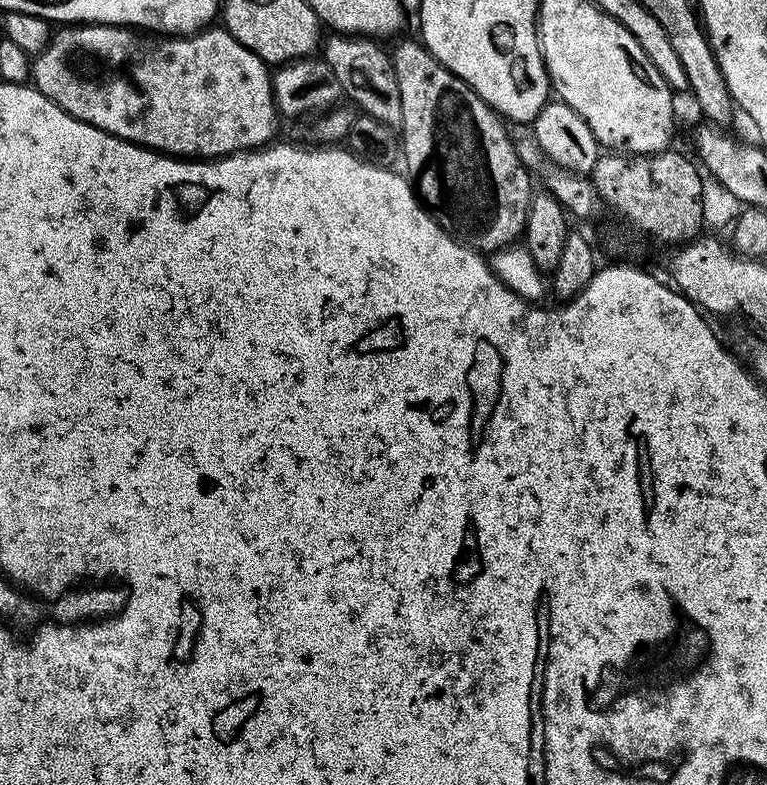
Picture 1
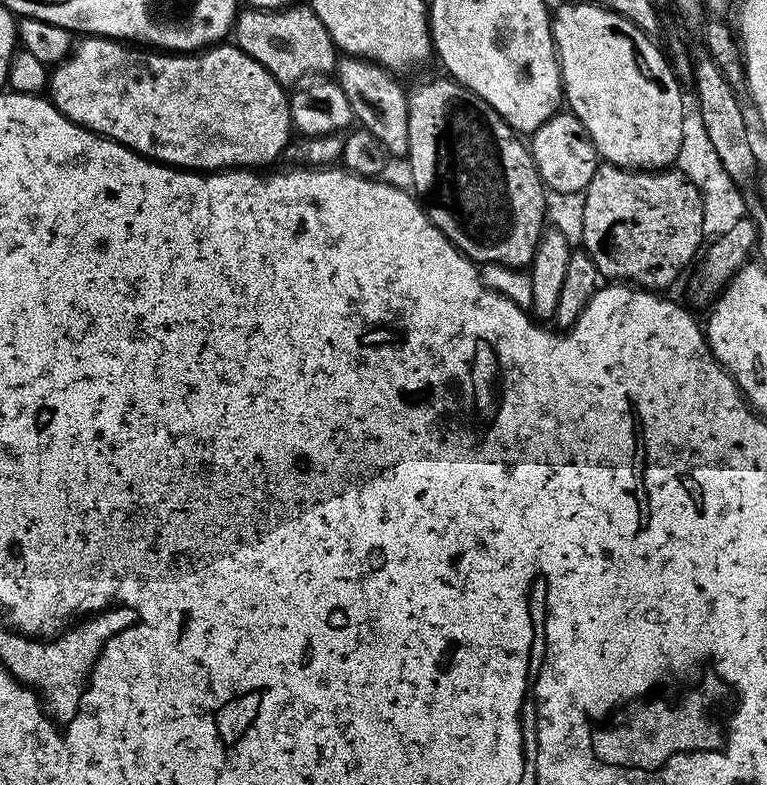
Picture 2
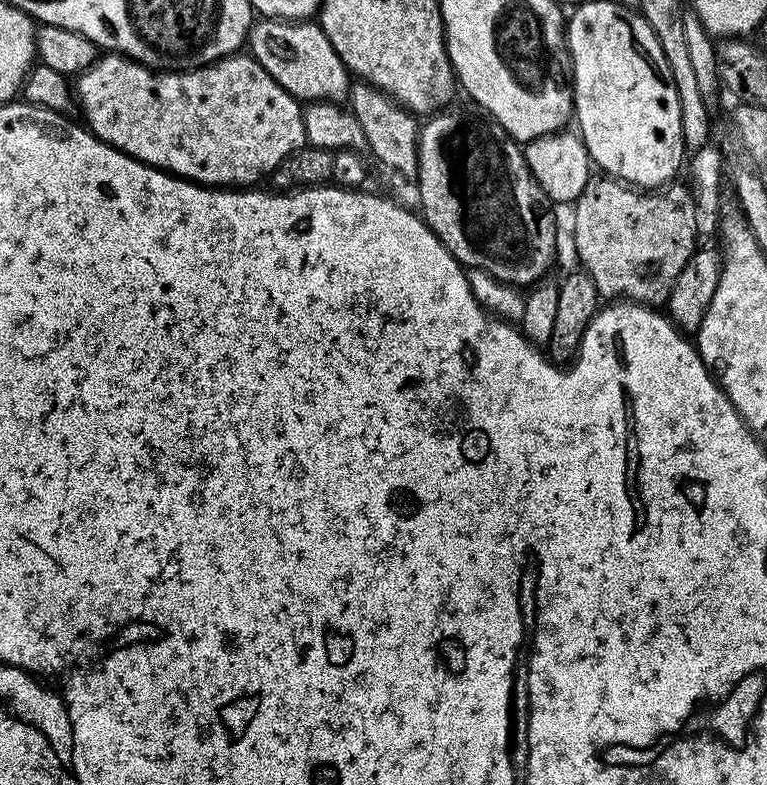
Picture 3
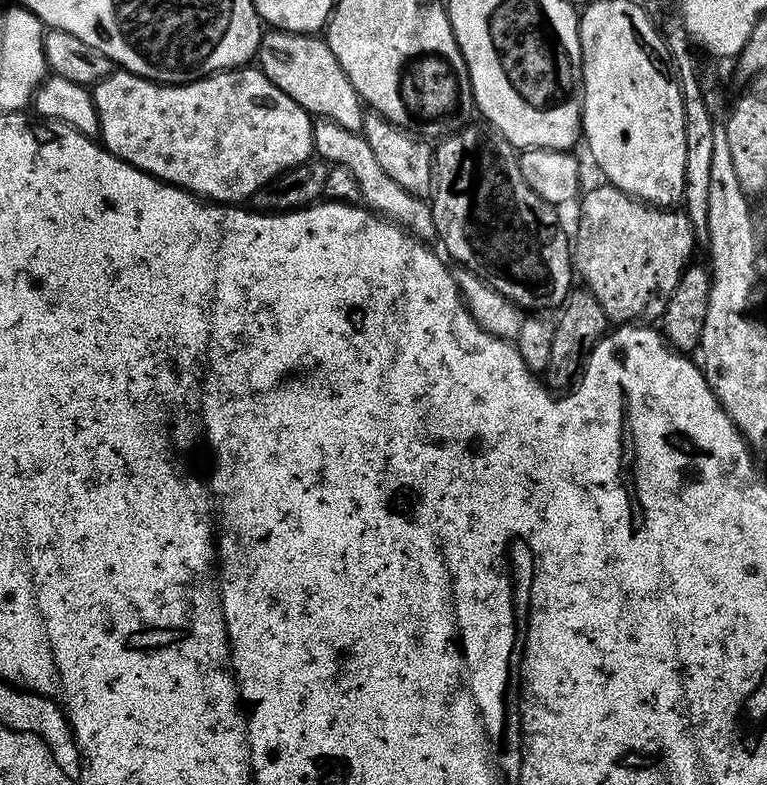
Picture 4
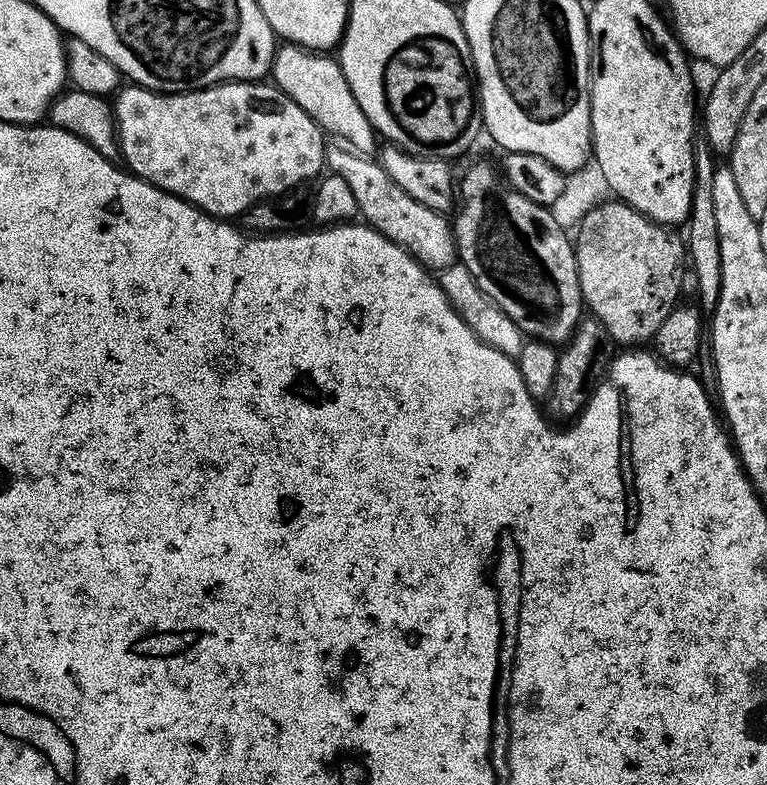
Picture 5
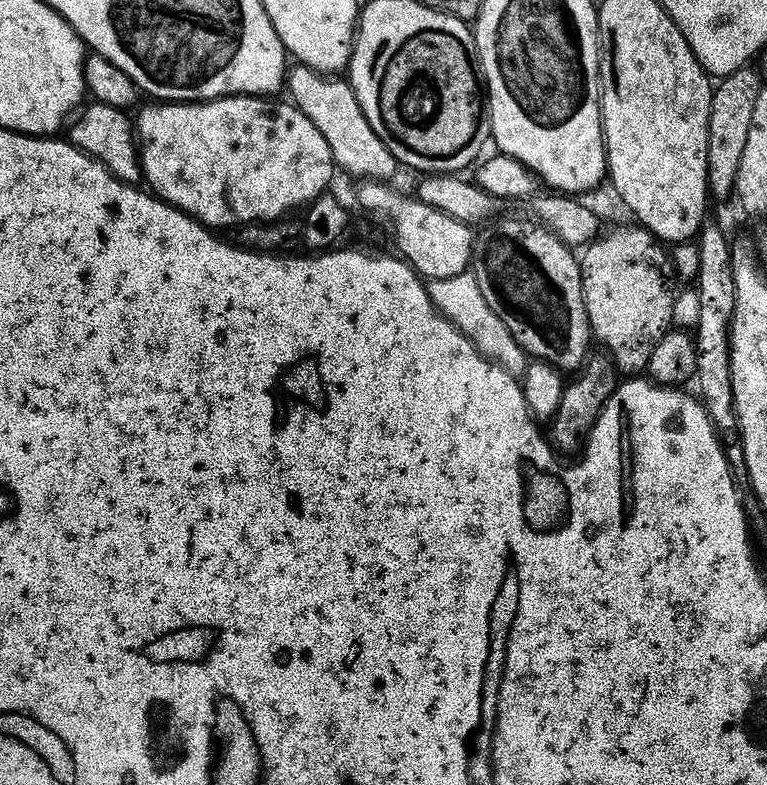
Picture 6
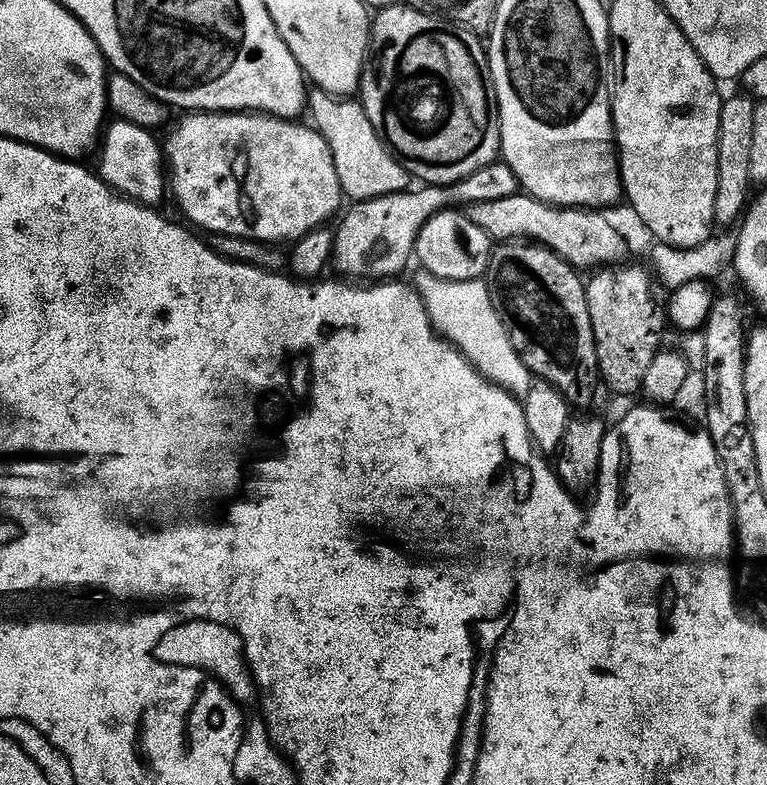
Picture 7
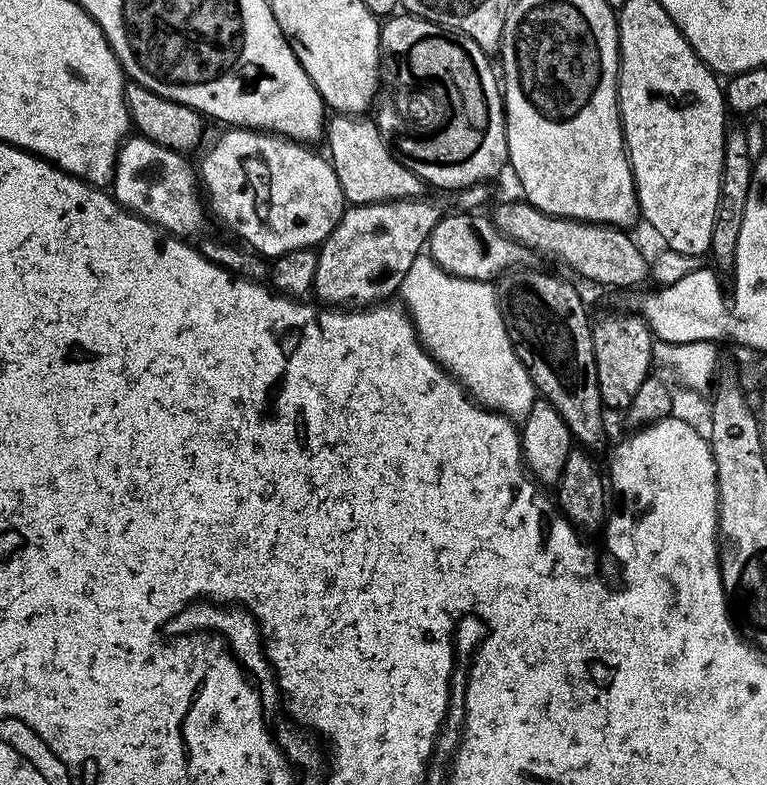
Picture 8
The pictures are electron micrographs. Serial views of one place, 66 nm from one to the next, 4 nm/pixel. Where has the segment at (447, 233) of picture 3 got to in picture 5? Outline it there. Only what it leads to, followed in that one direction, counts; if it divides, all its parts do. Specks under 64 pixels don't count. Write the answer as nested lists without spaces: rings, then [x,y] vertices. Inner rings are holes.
[[[472,164],[461,180],[459,177],[455,212],[456,217],[453,215],[450,223],[456,237],[458,260],[474,274],[474,282],[519,326],[525,337],[544,340],[553,346],[567,344],[582,319],[580,308],[582,312],[585,303],[580,293],[573,237],[554,220],[551,207],[530,202],[526,194],[518,194],[490,165]]]

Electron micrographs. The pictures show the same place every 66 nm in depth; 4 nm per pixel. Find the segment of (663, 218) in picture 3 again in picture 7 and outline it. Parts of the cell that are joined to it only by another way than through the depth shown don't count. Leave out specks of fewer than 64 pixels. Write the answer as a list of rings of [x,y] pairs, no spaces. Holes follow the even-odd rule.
[[[628,263],[595,269],[584,286],[590,326],[594,330],[598,376],[603,387],[605,384],[620,396],[641,391],[642,378],[646,378],[646,370],[654,354],[662,347],[660,339],[664,336],[664,324],[666,326],[665,313],[661,305],[660,308],[656,305],[656,296],[652,293],[654,280],[649,269]]]

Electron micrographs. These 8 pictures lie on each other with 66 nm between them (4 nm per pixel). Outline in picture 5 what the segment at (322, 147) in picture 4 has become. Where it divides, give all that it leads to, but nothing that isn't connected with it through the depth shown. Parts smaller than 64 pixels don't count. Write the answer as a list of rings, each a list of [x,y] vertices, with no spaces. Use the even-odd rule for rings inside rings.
[[[347,146],[336,147],[340,148],[325,147],[324,163],[331,175],[346,178],[363,223],[377,228],[429,270],[443,270],[457,259],[456,237],[445,213],[435,212],[430,210],[430,206],[414,202],[414,198],[410,198],[402,186],[397,186],[394,178],[390,178],[390,174],[386,174],[386,170],[371,155],[354,152]]]

